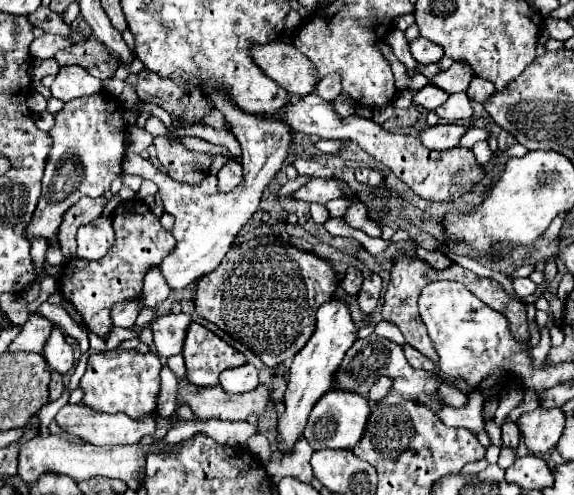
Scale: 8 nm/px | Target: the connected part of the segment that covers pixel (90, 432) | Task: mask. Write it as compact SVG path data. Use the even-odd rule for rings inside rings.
M65 404L59 410L59 414L55 416L55 420L63 430L83 438L85 442L91 442L91 444L97 444L97 446L125 446L125 444L137 444L143 436L155 434L159 416L157 414L145 414L141 420L133 420L123 412L119 412L119 414L103 414L103 412L89 410L83 404Z

